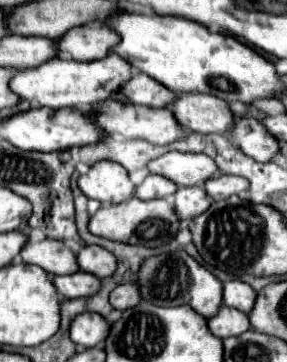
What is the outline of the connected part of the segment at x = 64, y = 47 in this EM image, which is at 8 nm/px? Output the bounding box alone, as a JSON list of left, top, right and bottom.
[54,22,118,62]

